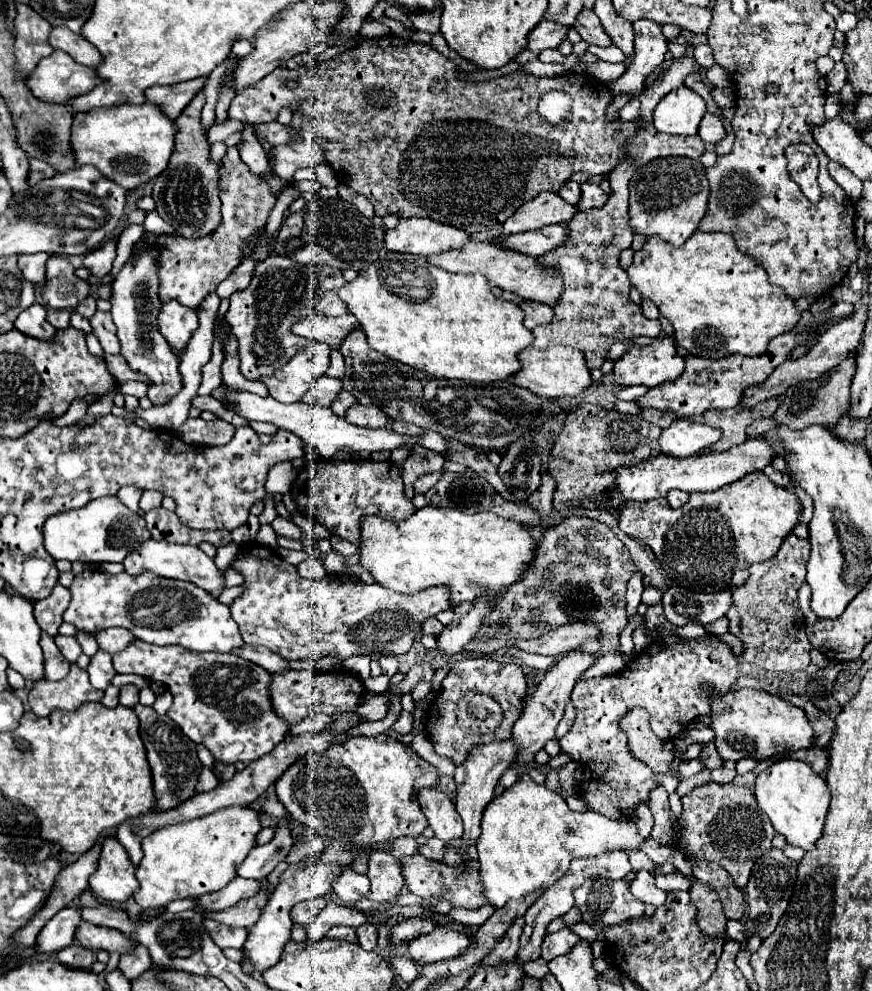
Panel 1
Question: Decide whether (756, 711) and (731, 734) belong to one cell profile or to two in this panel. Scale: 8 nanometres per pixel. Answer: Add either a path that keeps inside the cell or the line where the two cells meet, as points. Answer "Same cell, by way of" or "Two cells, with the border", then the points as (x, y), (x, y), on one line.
Same cell, by way of (743, 727)

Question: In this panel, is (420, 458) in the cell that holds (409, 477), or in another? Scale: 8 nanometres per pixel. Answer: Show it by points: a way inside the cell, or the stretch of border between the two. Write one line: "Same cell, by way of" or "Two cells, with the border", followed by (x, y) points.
Same cell, by way of (409, 465)

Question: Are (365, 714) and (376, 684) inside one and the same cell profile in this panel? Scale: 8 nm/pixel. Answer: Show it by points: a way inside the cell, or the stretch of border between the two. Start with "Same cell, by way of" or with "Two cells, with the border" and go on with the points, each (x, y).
Two cells, with the border (369, 694), (379, 694), (385, 692), (387, 690), (387, 687), (389, 686), (390, 678)

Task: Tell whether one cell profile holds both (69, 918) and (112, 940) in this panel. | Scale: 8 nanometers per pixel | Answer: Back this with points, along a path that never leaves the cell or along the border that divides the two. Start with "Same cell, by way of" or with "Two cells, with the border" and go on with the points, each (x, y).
Two cells, with the border (74, 940), (77, 925), (80, 925), (82, 920)

